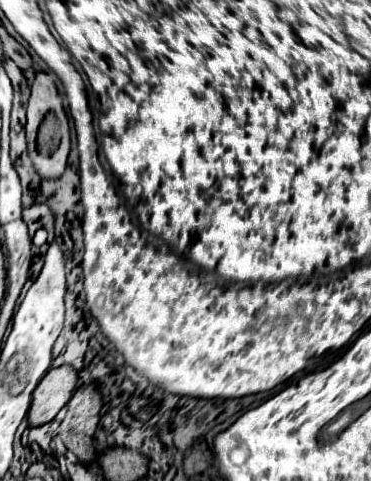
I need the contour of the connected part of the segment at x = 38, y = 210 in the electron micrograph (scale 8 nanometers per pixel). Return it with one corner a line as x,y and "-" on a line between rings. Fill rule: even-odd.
34,203
30,207
23,209
22,217
27,224
31,238
40,228
44,228
48,232
47,242
39,248
33,248
34,252
43,256
55,238
54,216
50,208
45,203

